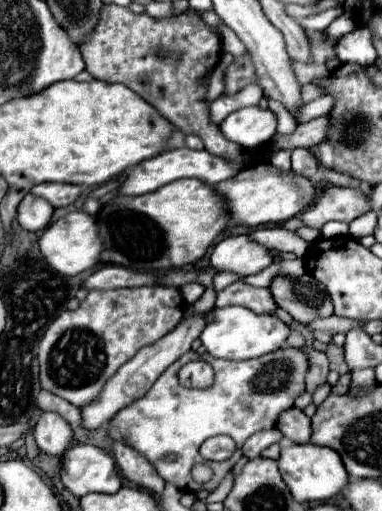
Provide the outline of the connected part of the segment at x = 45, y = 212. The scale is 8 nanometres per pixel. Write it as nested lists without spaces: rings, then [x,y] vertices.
[[[29,194],[17,208],[17,222],[21,224],[23,230],[29,232],[43,230],[51,222],[51,216],[53,216],[53,206],[49,206],[49,202],[33,194]]]

